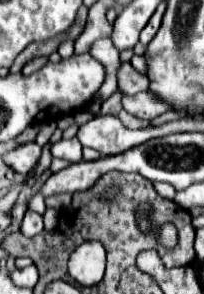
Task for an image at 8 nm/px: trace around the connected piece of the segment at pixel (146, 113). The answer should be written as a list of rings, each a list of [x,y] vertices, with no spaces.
[[[143,91],[143,93],[137,93],[133,97],[123,95],[123,109],[129,111],[131,115],[139,117],[139,119],[155,119],[173,107],[163,97],[159,97],[157,93]]]

